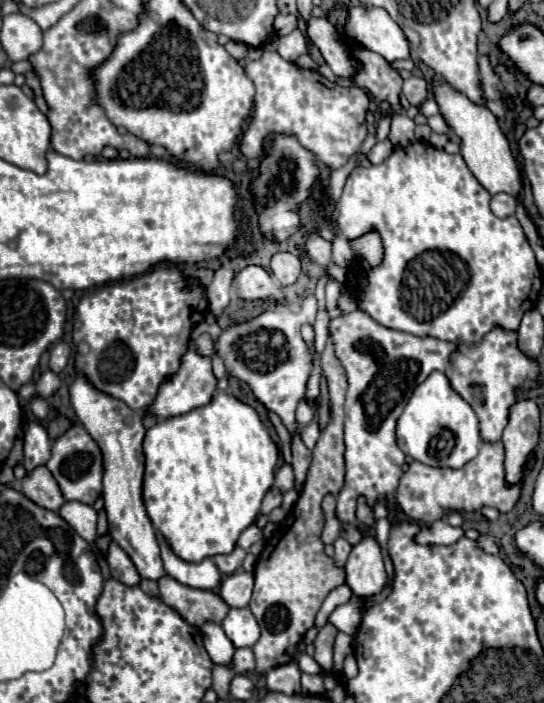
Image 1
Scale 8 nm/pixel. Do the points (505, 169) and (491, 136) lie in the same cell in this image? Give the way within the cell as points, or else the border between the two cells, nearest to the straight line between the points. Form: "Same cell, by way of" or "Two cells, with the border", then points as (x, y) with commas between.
Same cell, by way of (496, 153)

